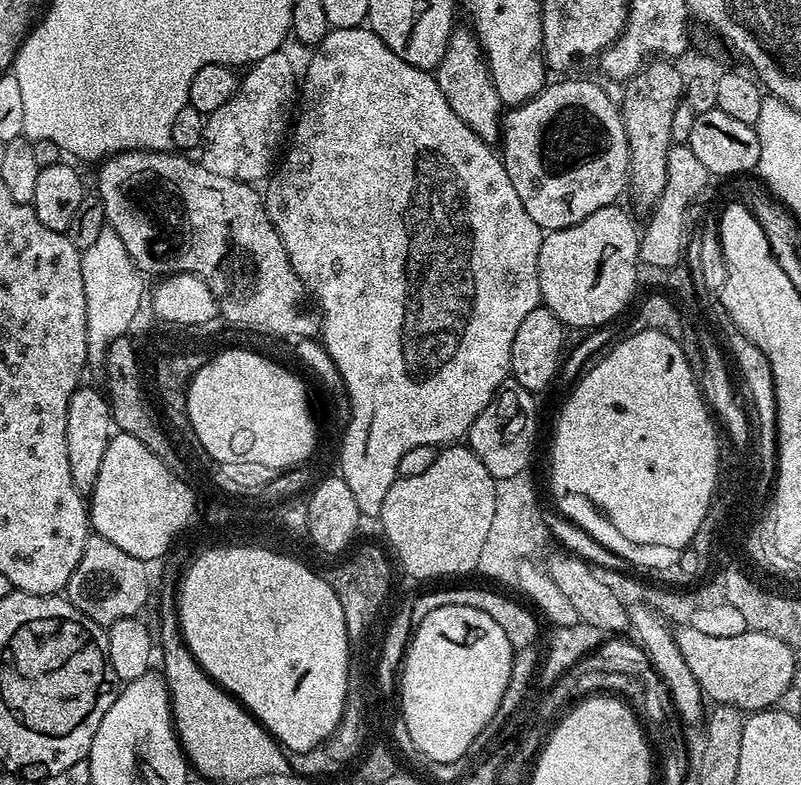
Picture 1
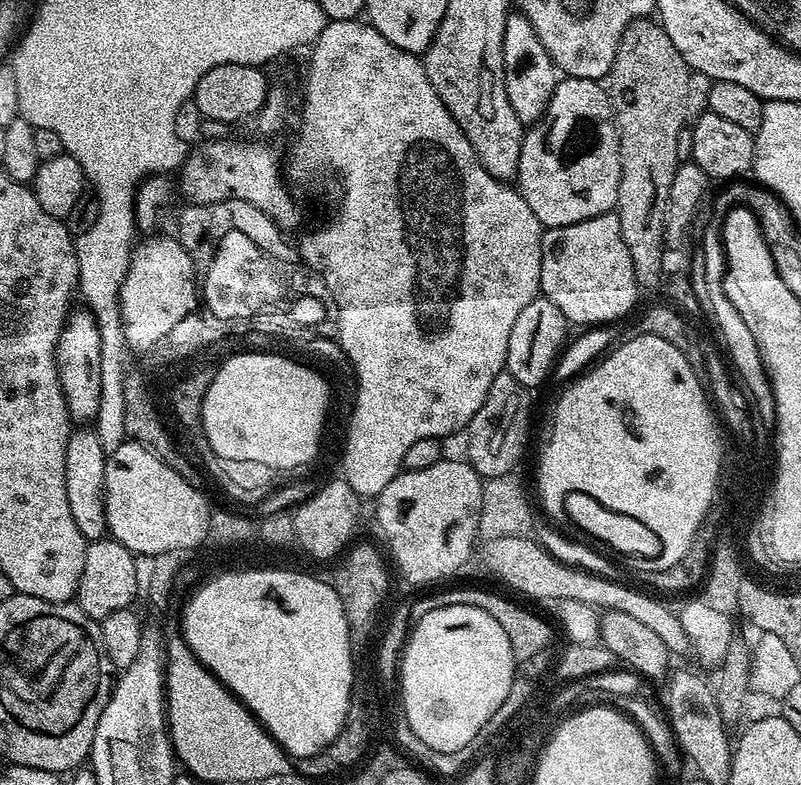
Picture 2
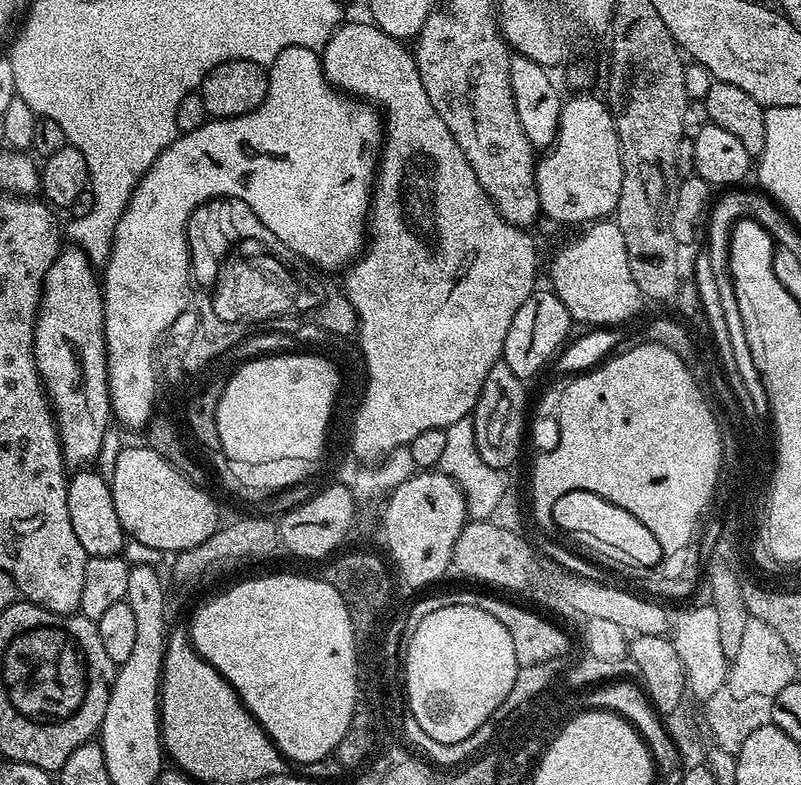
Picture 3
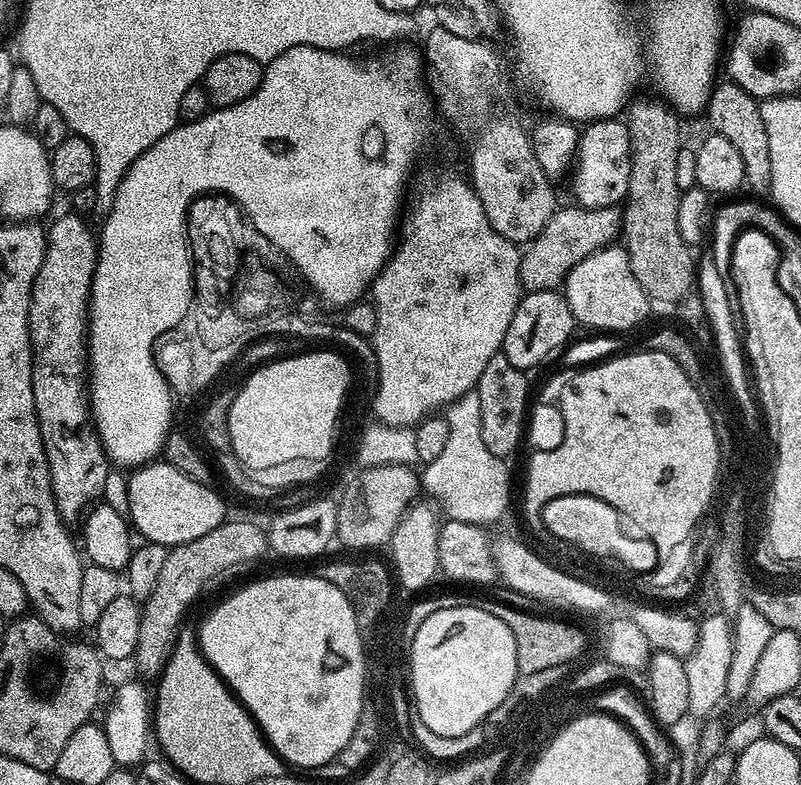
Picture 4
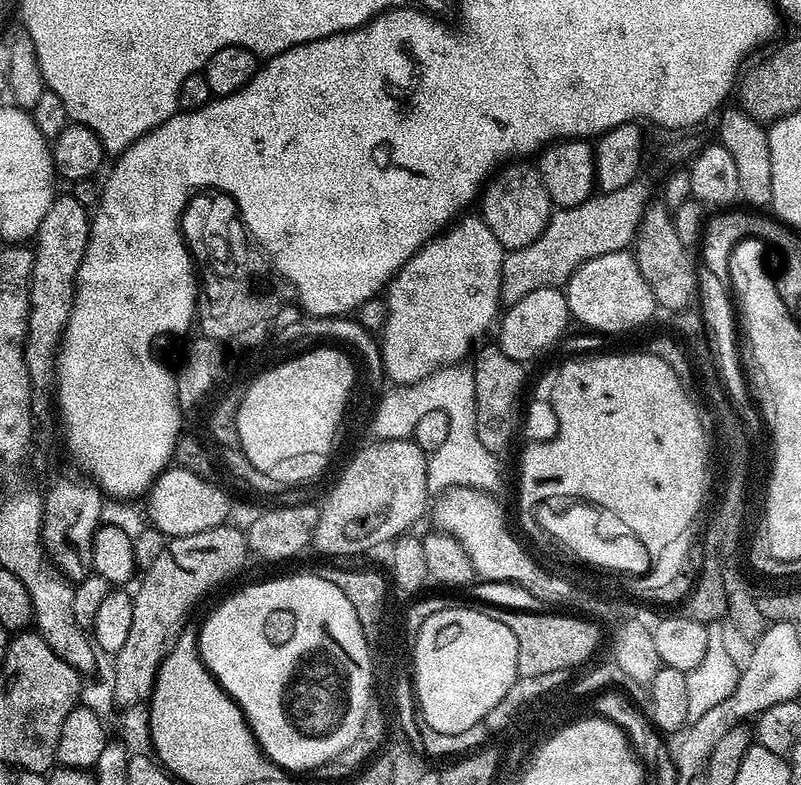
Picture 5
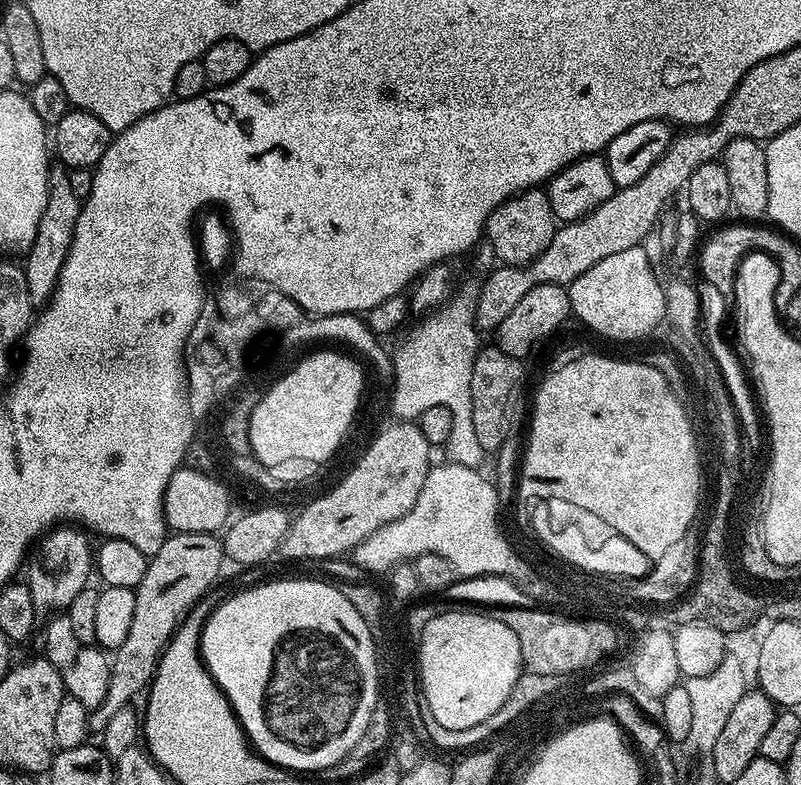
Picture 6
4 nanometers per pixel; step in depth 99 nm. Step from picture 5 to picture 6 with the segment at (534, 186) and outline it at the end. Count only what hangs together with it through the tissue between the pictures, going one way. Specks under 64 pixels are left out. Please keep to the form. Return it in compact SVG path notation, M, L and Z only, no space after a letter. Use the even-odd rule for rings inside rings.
M528 189L496 207L485 224L485 239L494 247L499 263L523 267L538 256L553 240L558 221L550 210L549 198L543 189Z

